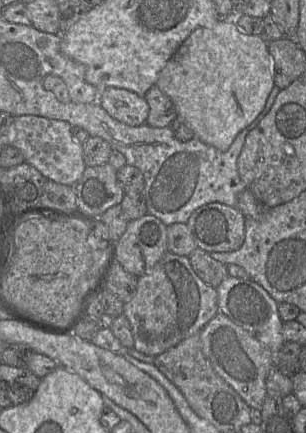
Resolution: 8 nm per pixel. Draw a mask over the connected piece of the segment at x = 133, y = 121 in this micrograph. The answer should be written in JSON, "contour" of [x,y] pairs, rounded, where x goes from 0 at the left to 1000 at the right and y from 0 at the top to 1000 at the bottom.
{"contour":[[[346,201],[327,212],[327,240],[359,268],[425,291],[474,286],[487,266],[477,229],[418,206]]]}

